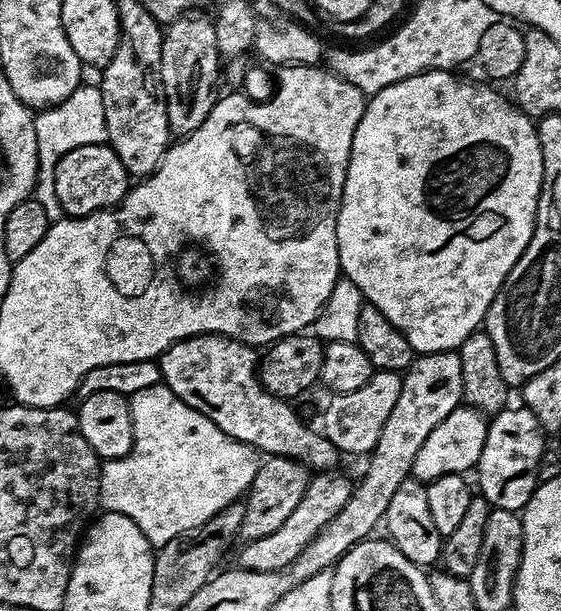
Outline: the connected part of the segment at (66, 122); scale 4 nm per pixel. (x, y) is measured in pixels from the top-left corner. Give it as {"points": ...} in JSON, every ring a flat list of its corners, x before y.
{"points":[[80,84,76,90,56,106,40,109,34,115,35,131,37,132,37,160,39,161,39,178,35,182,34,198,39,201,41,208,45,208,45,216,51,222,58,222,64,217,61,200,57,200,55,187,55,173,57,164,65,152,73,152,73,148,81,148,85,144,107,142,105,128,105,104,101,100,98,85]]}

